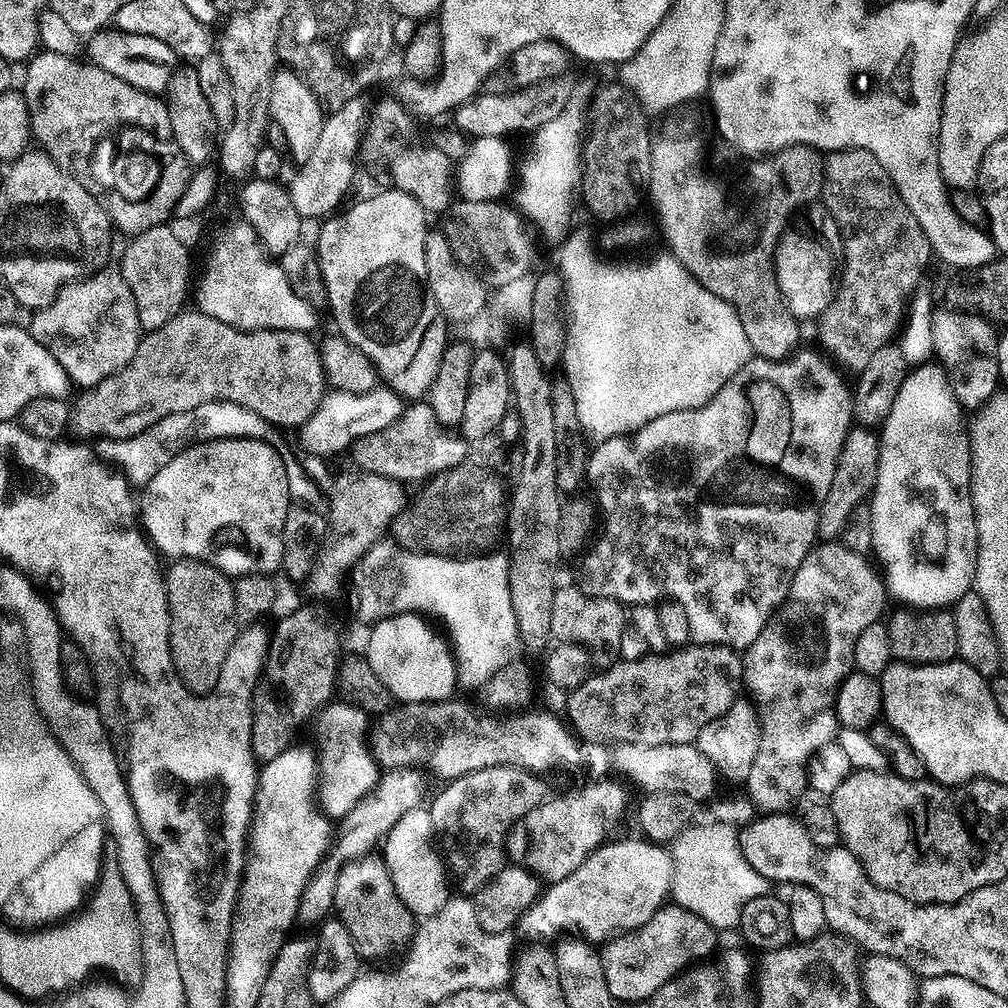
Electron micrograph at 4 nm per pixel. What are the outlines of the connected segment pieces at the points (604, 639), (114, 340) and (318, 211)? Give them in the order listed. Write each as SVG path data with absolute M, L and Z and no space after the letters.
M579 586L572 588L557 587L554 594L554 602L550 606L550 630L552 631L552 640L562 644L580 644L581 647L588 650L597 661L601 660L601 665L607 666L613 663L614 657L619 653L622 634L626 627L626 608L610 598L594 598L582 594Z
M105 266L83 280L76 280L67 284L59 294L50 302L50 306L42 306L31 313L32 324L30 331L32 337L66 370L69 379L76 385L81 384L81 389L93 388L98 382L110 378L118 370L122 370L134 358L142 339L142 329L138 322L138 310L134 306L134 294L130 294L130 286L126 286L126 278L115 267Z
M360 98L346 102L346 106L335 109L325 119L314 154L295 169L297 172L293 174L292 181L287 181L290 202L305 221L331 217L339 209L336 207L343 202L344 196L349 195L348 187L358 171L357 152L366 123L364 102Z

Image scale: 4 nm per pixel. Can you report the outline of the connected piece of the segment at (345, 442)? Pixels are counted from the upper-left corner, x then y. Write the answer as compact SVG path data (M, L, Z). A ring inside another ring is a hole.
M377 386L366 394L325 391L324 397L318 402L318 410L314 410L314 414L310 414L308 421L298 429L300 444L308 451L309 457L327 458L339 452L347 453L358 438L374 434L374 430L386 430L386 426L390 426L390 422L402 414L405 406L400 395L387 386Z

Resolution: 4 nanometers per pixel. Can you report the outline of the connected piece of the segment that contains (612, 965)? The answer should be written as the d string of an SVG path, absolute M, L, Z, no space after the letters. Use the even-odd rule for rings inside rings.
M668 902L659 908L654 918L650 918L650 922L631 932L621 932L611 937L599 949L599 953L602 970L606 974L606 986L610 986L613 1001L639 1002L650 998L681 972L697 962L707 961L717 951L716 936L717 929L698 918L698 914L690 914L690 910L681 908L675 902Z

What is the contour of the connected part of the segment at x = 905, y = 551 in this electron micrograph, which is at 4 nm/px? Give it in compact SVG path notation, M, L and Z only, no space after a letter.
M939 366L933 368L920 368L909 371L904 377L902 386L894 398L894 406L890 406L890 414L883 422L878 432L880 441L880 457L876 463L876 484L872 488L870 507L872 510L872 551L875 563L882 569L882 579L886 585L889 597L901 600L909 604L912 610L944 610L956 604L958 598L973 591L976 579L976 519L974 518L974 506L972 505L972 455L968 450L968 435L966 433L966 420L962 415L962 409L956 395L952 392L952 386L948 382L948 376Z

